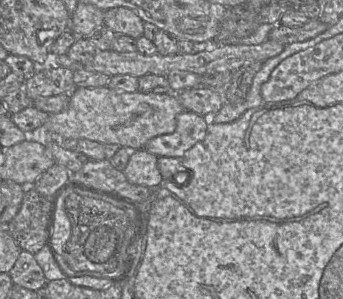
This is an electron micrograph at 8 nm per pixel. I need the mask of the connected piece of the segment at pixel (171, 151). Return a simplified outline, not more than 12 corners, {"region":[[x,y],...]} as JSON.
{"region":[[184,110],[173,133],[144,149],[180,158],[206,137],[210,118]]}

